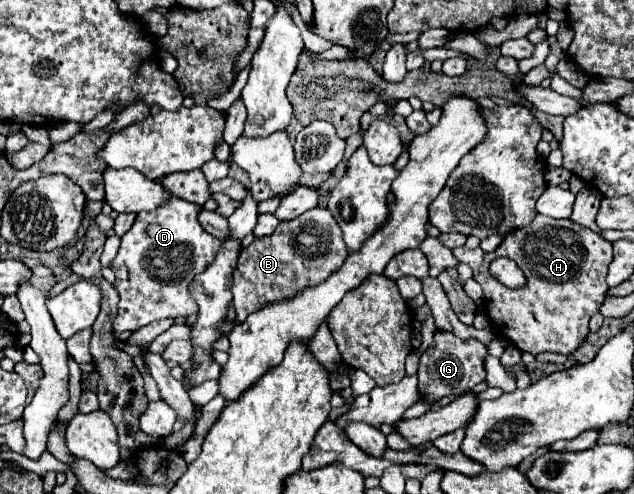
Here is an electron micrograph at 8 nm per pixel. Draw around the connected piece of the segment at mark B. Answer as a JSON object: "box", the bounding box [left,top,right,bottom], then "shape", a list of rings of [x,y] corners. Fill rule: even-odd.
{"box":[233,207,349,323],"shape":[[[317,207],[317,227],[315,221],[307,223],[301,217],[281,221],[273,235],[255,239],[241,251],[237,273],[233,273],[233,307],[237,311],[237,321],[243,323],[253,311],[263,309],[269,303],[293,299],[303,289],[323,283],[343,265],[347,255],[349,251],[343,241],[341,227],[329,209]]]}

